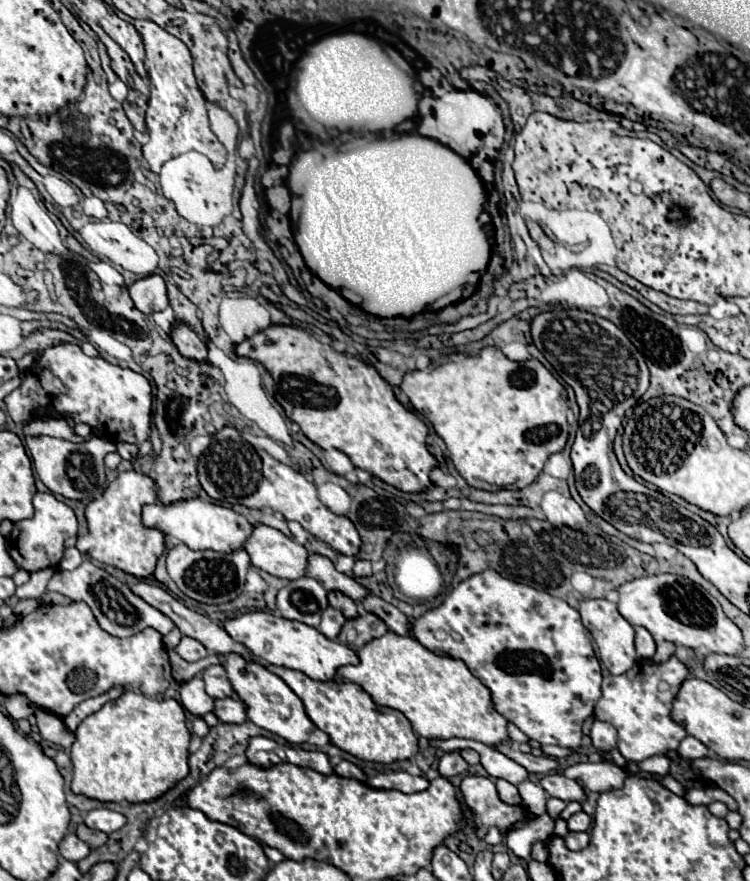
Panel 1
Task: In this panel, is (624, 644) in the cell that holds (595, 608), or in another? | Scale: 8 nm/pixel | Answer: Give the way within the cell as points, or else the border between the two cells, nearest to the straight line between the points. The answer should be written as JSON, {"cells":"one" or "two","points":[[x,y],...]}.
{"cells":"one","points":[[607,629]]}

